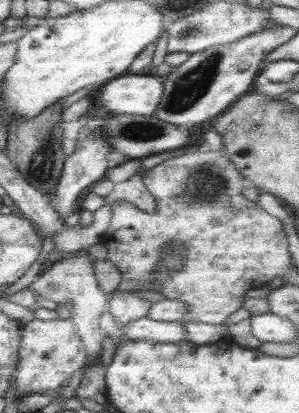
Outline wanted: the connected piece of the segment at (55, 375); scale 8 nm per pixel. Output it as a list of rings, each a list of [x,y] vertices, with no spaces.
[[[70,318],[33,319],[22,328],[18,352],[16,389],[19,396],[54,393],[56,389],[66,385],[73,374],[82,372],[87,361],[87,352]]]

